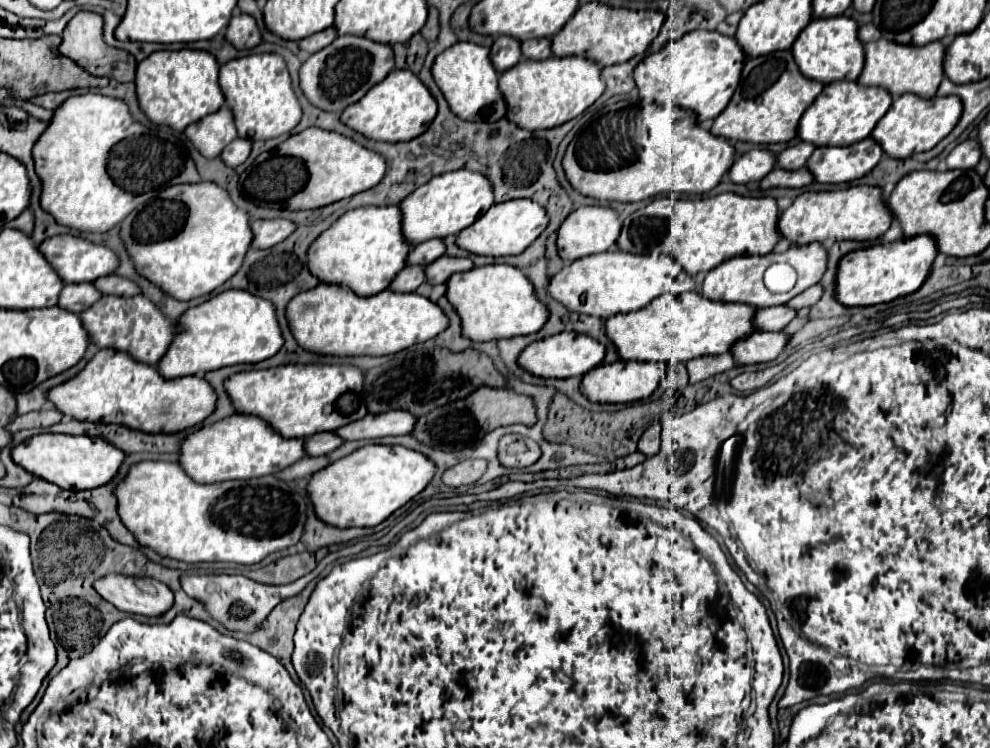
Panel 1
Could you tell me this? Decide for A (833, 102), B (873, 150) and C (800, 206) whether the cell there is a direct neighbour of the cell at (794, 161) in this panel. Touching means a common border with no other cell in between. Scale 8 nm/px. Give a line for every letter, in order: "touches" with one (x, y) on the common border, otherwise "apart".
A: touches (809, 143)
B: touches (809, 155)
C: apart

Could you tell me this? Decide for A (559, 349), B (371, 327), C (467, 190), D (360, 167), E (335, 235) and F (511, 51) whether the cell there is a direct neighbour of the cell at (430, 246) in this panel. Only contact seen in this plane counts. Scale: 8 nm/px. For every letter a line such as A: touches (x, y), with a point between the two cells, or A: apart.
A: apart
B: apart
C: touches (426, 240)
D: apart
E: touches (407, 255)
F: apart

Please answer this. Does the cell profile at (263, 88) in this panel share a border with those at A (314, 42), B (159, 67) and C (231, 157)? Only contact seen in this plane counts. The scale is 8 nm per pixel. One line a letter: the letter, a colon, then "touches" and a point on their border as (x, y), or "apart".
A: apart
B: touches (219, 85)
C: touches (245, 138)

